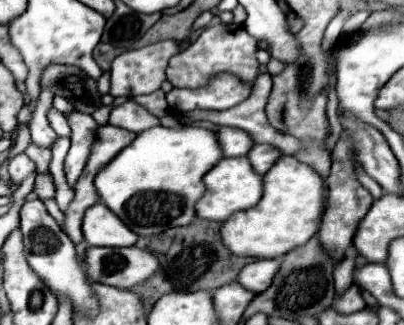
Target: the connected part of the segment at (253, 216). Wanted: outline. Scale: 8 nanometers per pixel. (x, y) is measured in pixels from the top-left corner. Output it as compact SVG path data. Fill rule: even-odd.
M285 156L281 158L265 176L263 176L263 198L257 206L237 212L233 214L227 222L223 222L221 228L221 238L223 244L233 252L233 254L241 254L241 256L253 256L253 258L281 258L283 254L287 254L287 250L295 250L295 246L303 246L303 242L311 240L319 226L321 226L321 218L325 214L327 208L327 182L305 162L299 162L293 156ZM321 188L321 218L317 218L317 190Z

